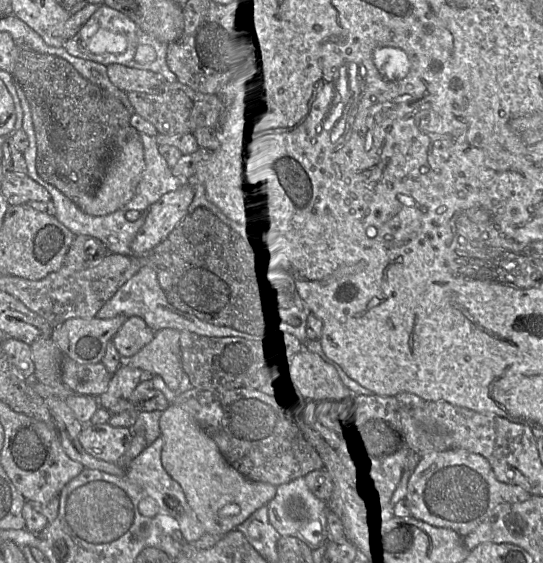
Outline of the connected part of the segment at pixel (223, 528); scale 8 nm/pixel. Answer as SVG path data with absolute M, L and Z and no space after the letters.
M170 403L161 412L159 428L163 439L162 466L182 488L205 533L223 536L274 497L276 486L250 480L229 465L216 443L183 408Z

